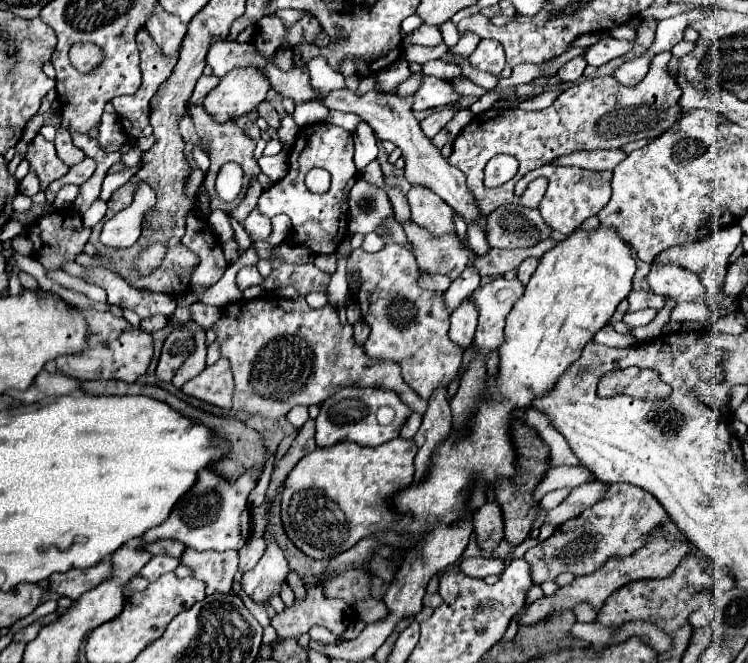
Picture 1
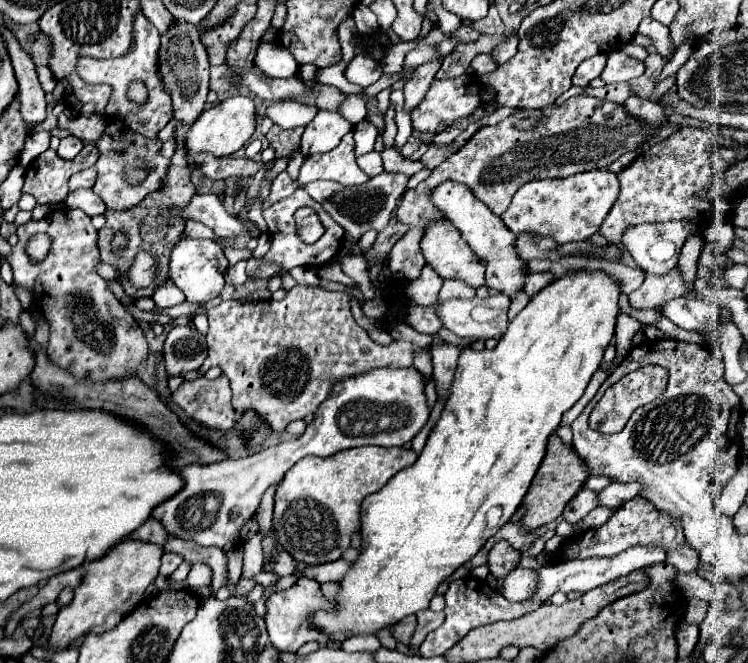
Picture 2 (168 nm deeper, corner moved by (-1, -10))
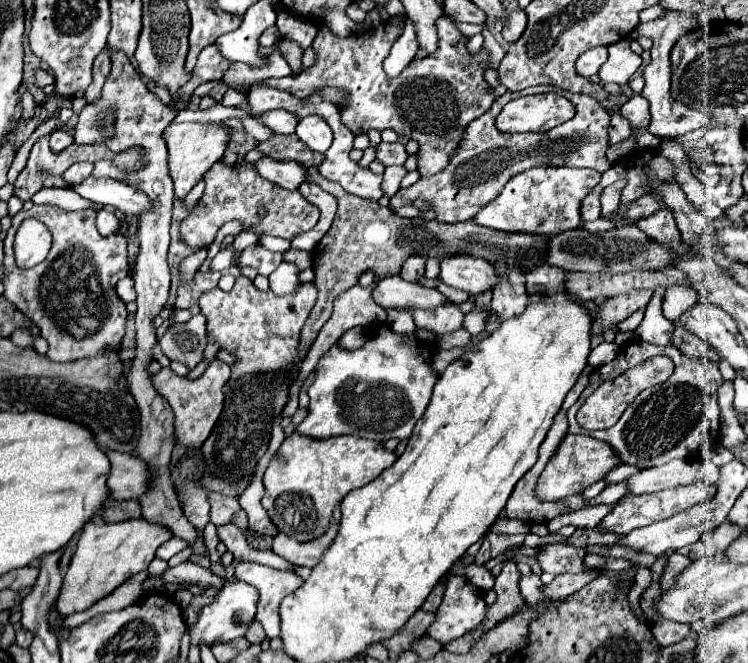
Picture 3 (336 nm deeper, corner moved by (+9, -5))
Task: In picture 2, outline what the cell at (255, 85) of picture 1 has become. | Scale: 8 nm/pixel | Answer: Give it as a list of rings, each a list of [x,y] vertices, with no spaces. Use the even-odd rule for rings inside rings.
[[[231,96],[221,104],[205,110],[185,136],[189,164],[195,166],[195,152],[211,152],[215,156],[229,156],[237,152],[251,138],[251,134],[255,132],[255,126],[257,126],[255,104],[247,96]]]

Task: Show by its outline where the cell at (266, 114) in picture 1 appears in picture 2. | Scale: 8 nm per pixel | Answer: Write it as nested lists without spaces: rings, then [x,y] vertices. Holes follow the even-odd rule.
[[[271,126],[271,130],[267,132],[267,140],[275,148],[275,156],[291,156],[295,150],[299,150],[301,134],[303,134],[303,128],[283,130],[279,126]]]

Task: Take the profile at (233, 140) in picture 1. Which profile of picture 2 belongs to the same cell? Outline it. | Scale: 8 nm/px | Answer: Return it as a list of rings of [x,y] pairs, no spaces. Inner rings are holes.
[[[177,20],[175,26],[161,38],[159,48],[159,70],[163,76],[165,88],[171,92],[173,98],[173,116],[183,122],[185,128],[191,128],[199,114],[205,110],[205,100],[209,92],[209,60],[205,46],[199,40],[199,30],[195,24],[187,24]]]

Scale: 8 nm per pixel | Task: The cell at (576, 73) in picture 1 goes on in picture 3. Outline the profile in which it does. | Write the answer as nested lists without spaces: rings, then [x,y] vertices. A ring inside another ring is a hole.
[[[593,47],[577,59],[577,73],[583,77],[595,75],[607,59],[607,47]]]

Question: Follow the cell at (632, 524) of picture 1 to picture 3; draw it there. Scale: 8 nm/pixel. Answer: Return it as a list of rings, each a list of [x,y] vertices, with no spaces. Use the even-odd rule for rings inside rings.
[[[697,481],[697,483],[691,483],[691,485],[679,485],[679,487],[663,489],[663,491],[657,491],[657,493],[651,493],[651,495],[625,495],[617,503],[617,507],[601,521],[601,527],[603,527],[603,531],[627,535],[629,531],[633,531],[637,527],[645,527],[649,523],[655,523],[655,521],[661,521],[661,519],[669,519],[671,515],[677,515],[683,509],[689,509],[689,507],[699,505],[699,503],[705,503],[715,493],[717,493],[715,487],[711,487],[711,485],[703,483],[703,481]]]

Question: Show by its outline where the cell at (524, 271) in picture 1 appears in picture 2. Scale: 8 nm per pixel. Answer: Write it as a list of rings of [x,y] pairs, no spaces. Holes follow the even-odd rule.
[[[543,272],[543,274],[529,274],[529,276],[527,276],[527,280],[525,280],[523,290],[525,290],[525,294],[527,294],[527,296],[533,296],[533,294],[537,294],[541,288],[545,288],[551,280],[553,280],[551,272]]]

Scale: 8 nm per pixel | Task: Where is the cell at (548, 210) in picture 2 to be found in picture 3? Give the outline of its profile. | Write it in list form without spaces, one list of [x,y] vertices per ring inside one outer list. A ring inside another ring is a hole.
[[[533,167],[511,177],[503,191],[493,201],[489,201],[473,217],[473,221],[499,231],[537,235],[557,235],[561,231],[577,229],[581,225],[581,199],[599,183],[599,179],[601,173],[595,169]]]

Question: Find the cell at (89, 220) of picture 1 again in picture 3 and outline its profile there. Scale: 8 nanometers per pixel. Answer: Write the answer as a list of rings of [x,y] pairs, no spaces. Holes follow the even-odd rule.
[[[99,211],[99,215],[97,215],[97,227],[99,227],[99,233],[101,233],[103,237],[115,235],[115,233],[117,233],[117,227],[119,227],[119,219],[117,219],[113,213]]]

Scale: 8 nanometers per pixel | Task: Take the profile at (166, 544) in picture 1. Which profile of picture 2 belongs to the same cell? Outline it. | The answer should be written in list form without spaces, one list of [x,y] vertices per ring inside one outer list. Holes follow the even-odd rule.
[[[151,516],[151,520],[147,520],[147,524],[143,528],[137,528],[131,536],[131,540],[141,540],[141,542],[153,542],[157,546],[165,546],[167,542],[167,532],[163,532],[161,524]]]

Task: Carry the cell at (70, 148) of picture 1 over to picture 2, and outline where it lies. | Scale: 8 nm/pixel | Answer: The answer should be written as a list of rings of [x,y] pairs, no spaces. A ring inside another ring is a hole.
[[[67,136],[67,138],[61,140],[61,144],[59,144],[59,148],[57,148],[57,154],[59,154],[63,160],[73,160],[73,158],[79,154],[81,148],[83,148],[83,142],[81,142],[79,138]]]

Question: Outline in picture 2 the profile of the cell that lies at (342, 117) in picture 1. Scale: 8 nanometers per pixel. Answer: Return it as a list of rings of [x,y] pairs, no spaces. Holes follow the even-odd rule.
[[[317,112],[301,136],[301,154],[309,156],[311,152],[329,152],[339,144],[343,134],[351,132],[351,128],[353,124],[349,124],[341,114]]]

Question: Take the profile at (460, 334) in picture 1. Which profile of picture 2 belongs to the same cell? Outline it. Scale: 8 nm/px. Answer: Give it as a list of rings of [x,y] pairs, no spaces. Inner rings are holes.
[[[575,270],[567,276],[555,278],[551,284],[547,284],[543,290],[539,290],[529,300],[529,304],[511,320],[507,334],[499,340],[499,344],[494,349],[477,351],[469,346],[461,348],[457,370],[455,370],[455,380],[453,380],[453,386],[451,386],[451,396],[447,400],[447,406],[442,411],[439,422],[431,430],[427,444],[417,458],[417,464],[413,464],[411,468],[395,474],[387,482],[387,486],[381,488],[381,492],[367,496],[361,504],[361,536],[363,536],[361,556],[353,564],[351,572],[347,572],[345,580],[341,580],[341,594],[339,594],[339,602],[337,602],[337,612],[315,612],[313,622],[323,632],[331,632],[331,634],[343,636],[343,638],[351,638],[355,634],[375,634],[381,626],[397,624],[405,616],[427,608],[429,600],[433,598],[433,594],[437,590],[437,586],[449,574],[453,574],[459,566],[463,566],[469,558],[473,558],[479,552],[479,548],[515,514],[515,510],[519,508],[523,496],[527,494],[529,484],[531,484],[531,480],[533,480],[533,476],[535,476],[535,472],[537,472],[537,468],[539,468],[539,464],[545,456],[547,436],[559,426],[563,412],[569,410],[583,396],[585,386],[589,384],[591,376],[595,374],[595,370],[599,368],[599,364],[603,360],[603,352],[605,352],[605,348],[609,346],[609,342],[615,334],[615,318],[619,314],[619,294],[621,294],[621,286],[607,272],[603,272],[603,270],[589,270],[589,272],[587,270]]]

